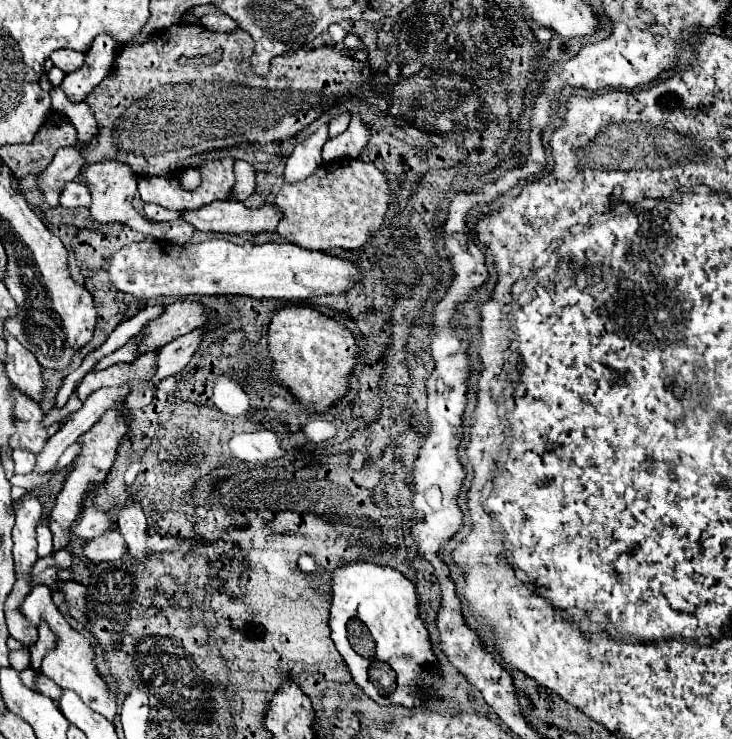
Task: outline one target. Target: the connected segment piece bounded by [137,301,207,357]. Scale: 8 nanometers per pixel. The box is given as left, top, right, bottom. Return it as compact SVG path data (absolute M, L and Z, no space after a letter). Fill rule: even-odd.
M175 301L165 307L163 315L149 321L145 325L145 333L137 335L137 357L155 351L171 343L173 339L191 333L193 329L201 327L207 319L207 311L201 303L193 301Z

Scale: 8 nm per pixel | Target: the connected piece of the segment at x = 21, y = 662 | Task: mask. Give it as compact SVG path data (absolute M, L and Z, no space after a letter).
M19 649L9 652L10 665L18 671L23 671L30 666L28 649Z

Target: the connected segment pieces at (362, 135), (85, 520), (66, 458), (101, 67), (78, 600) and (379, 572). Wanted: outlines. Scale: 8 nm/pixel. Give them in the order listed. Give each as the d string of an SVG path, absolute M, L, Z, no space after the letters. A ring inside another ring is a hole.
M353 113L347 131L325 143L323 161L327 163L327 161L337 161L337 159L359 157L365 145L367 145L367 131L363 129L361 117L357 113Z
M94 488L89 491L83 502L83 511L75 521L75 527L71 527L71 531L83 539L93 539L97 535L103 535L107 529L111 529L111 517L99 513L94 507L93 497Z
M77 440L65 450L64 454L60 457L60 460L58 461L57 469L55 469L53 473L57 473L57 471L61 471L61 469L65 468L67 465L70 465L81 452L81 450L81 442Z
M109 35L95 37L91 51L85 53L83 67L79 71L67 73L61 83L61 89L73 103L83 101L109 75L117 49L119 45Z
M63 581L63 583L57 583L57 589L65 595L65 605L69 609L69 615L85 625L87 623L87 619L85 619L85 587L75 581Z
M347 561L337 565L335 569L329 571L331 577L331 593L333 593L333 601L331 601L331 617L329 617L329 627L331 627L331 639L337 647L337 651L343 655L355 683L371 697L375 699L379 705L405 705L405 707L415 707L421 703L421 699L417 697L419 687L415 683L417 673L423 667L435 667L437 659L431 651L431 643L429 643L429 635L427 629L423 625L423 621L419 619L417 613L417 595L415 595L415 585L397 569L389 567L389 565L377 565L377 563L369 563L369 561ZM351 621L361 621L371 635L373 641L373 655L365 657L361 653L357 653L349 641L349 623Z

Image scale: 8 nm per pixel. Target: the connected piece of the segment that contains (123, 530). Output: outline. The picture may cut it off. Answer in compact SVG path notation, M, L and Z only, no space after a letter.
M135 495L127 497L125 505L119 509L117 525L119 525L119 533L123 535L123 539L129 545L131 557L135 557L137 561L145 561L145 557L147 557L147 547L145 547L147 521L145 521L143 507Z

